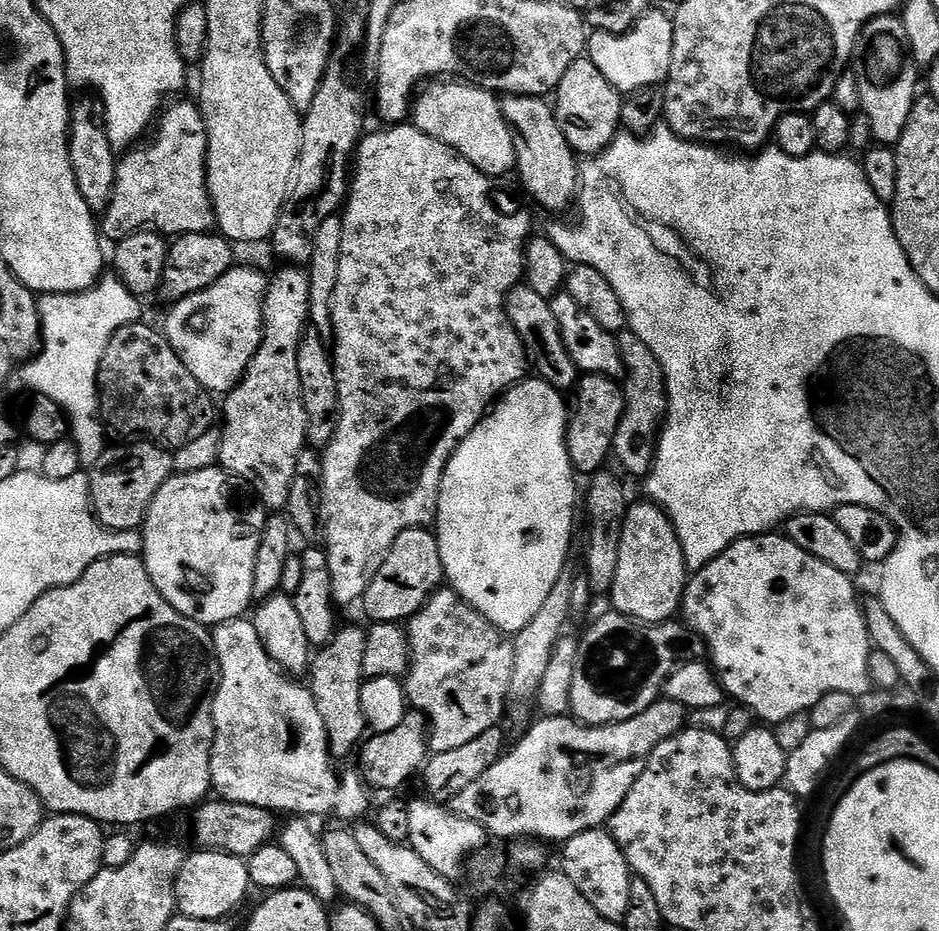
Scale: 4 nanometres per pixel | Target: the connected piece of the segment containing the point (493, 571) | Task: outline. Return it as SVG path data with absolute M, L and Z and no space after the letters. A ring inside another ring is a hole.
M525 378L519 384L509 388L503 396L499 397L498 403L481 420L479 426L456 447L456 452L450 458L440 483L440 501L436 507L434 531L442 554L442 566L447 583L467 604L474 606L474 610L481 612L495 628L499 628L505 634L520 632L522 626L526 626L526 622L530 622L530 618L538 614L542 602L546 602L550 590L554 590L558 578L566 571L567 564L564 563L568 560L568 547L572 544L572 527L576 524L576 479L578 476L572 467L572 459L568 453L570 408L563 398L565 397L552 385L539 378Z

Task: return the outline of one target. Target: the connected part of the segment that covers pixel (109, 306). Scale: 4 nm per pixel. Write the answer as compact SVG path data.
M108 274L95 286L84 292L53 292L44 294L38 300L40 306L40 335L42 337L39 349L31 360L23 365L20 376L29 389L29 393L54 398L58 406L62 406L68 413L70 421L70 436L80 447L80 459L85 465L95 466L104 456L106 443L104 444L105 421L102 419L100 406L100 389L96 386L100 359L106 354L106 346L110 338L122 326L141 323L140 316L141 301L115 275Z

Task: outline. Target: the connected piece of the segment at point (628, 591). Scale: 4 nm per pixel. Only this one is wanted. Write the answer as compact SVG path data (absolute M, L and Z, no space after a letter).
M643 503L627 505L617 574L610 591L611 607L642 624L663 624L671 621L675 612L677 615L681 611L690 569L686 566L678 534L668 515L657 504Z

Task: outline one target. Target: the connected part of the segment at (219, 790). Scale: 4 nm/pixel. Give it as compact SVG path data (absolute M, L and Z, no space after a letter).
M241 618L239 620L227 620L221 624L215 625L211 629L212 634L212 644L216 648L216 657L220 663L220 685L218 686L218 694L214 698L212 703L212 717L214 718L214 742L212 743L212 761L210 762L210 770L212 771L212 786L215 792L215 795L221 800L229 800L230 802L242 802L246 806L258 806L259 808L268 808L274 814L281 814L280 812L292 812L288 814L295 814L300 818L313 818L312 816L324 816L327 812L332 812L340 804L340 780L336 777L336 772L332 769L332 764L334 765L334 757L331 752L328 750L328 735L326 734L326 726L322 726L322 718L318 714L318 706L314 706L314 698L312 697L311 687L305 686L304 688L300 685L300 682L297 682L293 677L285 674L280 665L274 663L270 658L270 654L266 654L266 650L262 646L262 638L258 638L258 630L255 626L252 625L251 619Z

